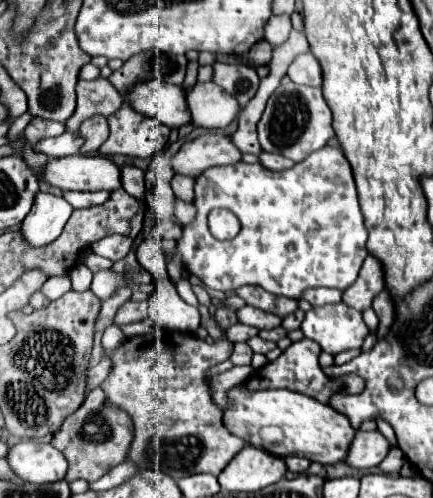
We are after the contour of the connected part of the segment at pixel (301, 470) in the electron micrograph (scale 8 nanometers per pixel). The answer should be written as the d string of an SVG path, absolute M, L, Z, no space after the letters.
M287 456L285 458L285 464L295 474L305 474L307 468L309 468L309 460L307 458L301 458L301 456Z

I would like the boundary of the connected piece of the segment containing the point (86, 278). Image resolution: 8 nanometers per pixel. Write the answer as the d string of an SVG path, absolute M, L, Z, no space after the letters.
M75 264L75 266L69 270L69 278L71 278L71 286L73 286L73 290L83 292L83 290L89 290L93 272L91 272L85 264Z

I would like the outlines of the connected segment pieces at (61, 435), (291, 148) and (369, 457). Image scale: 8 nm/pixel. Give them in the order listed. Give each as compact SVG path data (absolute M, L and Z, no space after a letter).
M97 386L87 394L79 410L65 418L61 430L53 436L51 446L57 448L63 456L67 456L69 462L69 470L65 474L67 482L73 482L77 478L95 482L101 476L105 476L113 466L121 464L127 458L131 442L133 442L131 418L121 408L107 404L103 388Z
M279 86L267 102L263 118L257 124L259 144L267 152L277 152L293 162L305 160L311 152L323 148L333 136L333 116L319 88L309 86Z
M359 430L351 444L351 456L347 456L347 464L353 468L375 466L387 456L391 448L393 448L391 442L379 430L373 432Z

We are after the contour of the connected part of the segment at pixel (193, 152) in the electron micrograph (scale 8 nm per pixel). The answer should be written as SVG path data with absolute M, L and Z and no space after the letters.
M205 134L181 146L173 156L171 166L179 174L197 178L203 170L211 166L235 164L241 160L241 152L231 144L229 136L223 134Z

